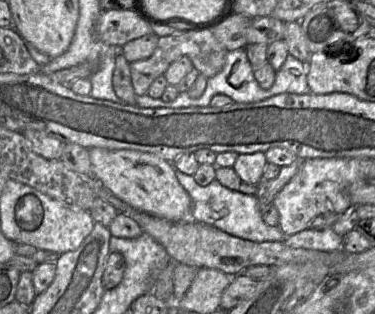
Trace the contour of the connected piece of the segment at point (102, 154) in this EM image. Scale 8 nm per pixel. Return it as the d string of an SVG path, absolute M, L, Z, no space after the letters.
M88 149L92 176L132 208L170 221L192 220L191 198L178 182L171 162L136 150Z

